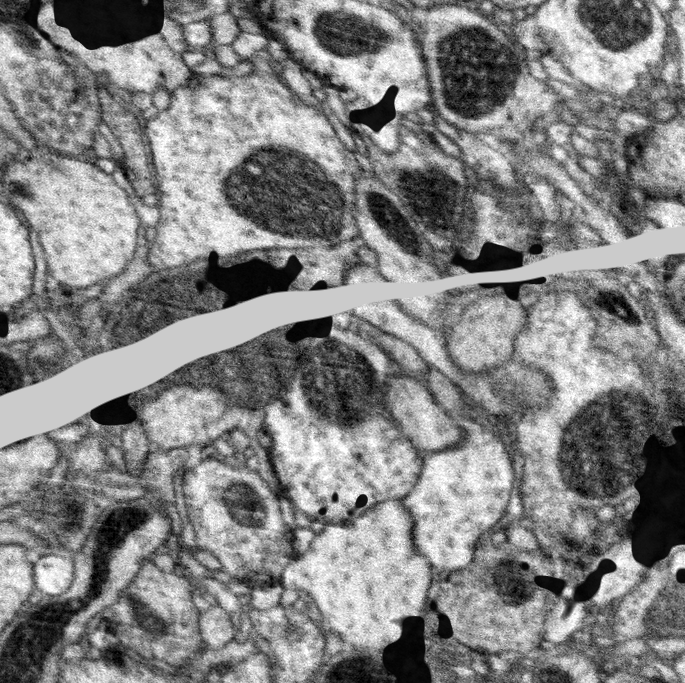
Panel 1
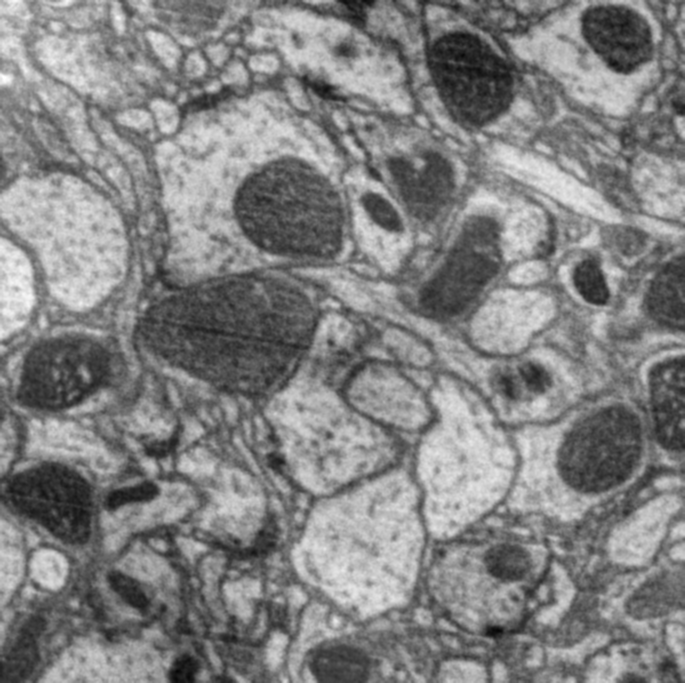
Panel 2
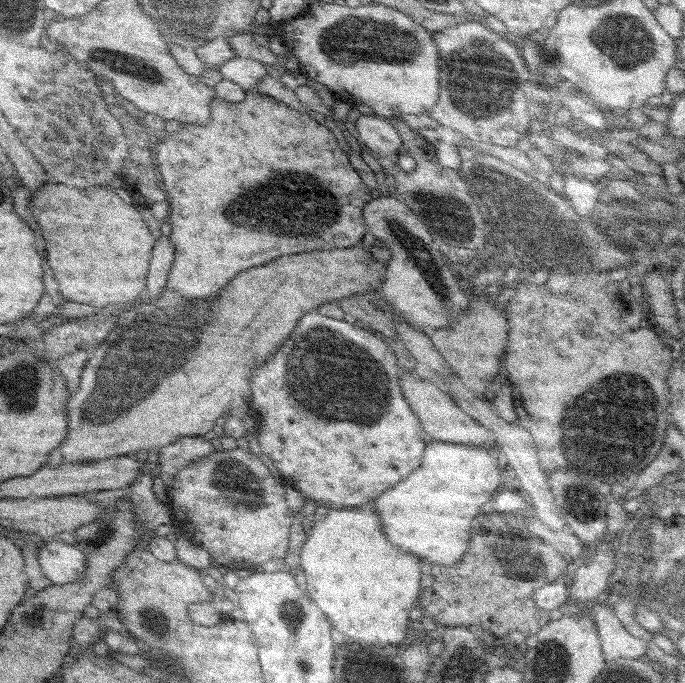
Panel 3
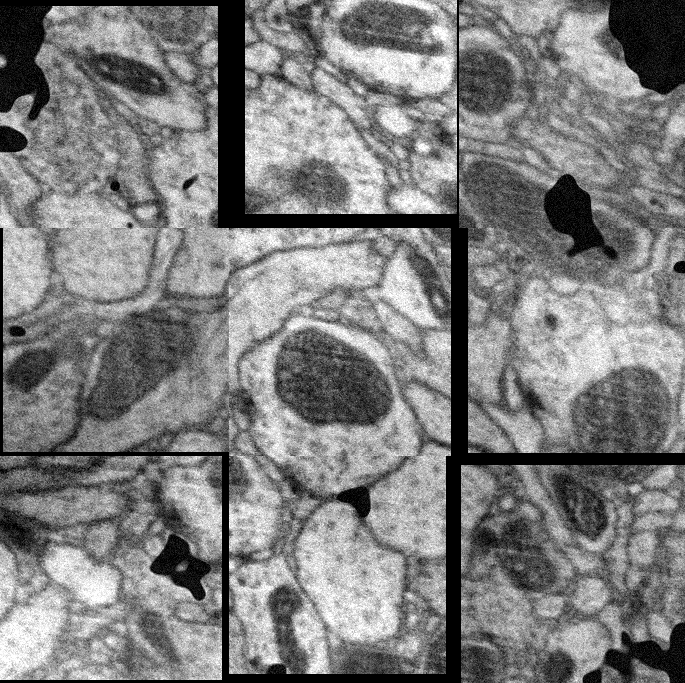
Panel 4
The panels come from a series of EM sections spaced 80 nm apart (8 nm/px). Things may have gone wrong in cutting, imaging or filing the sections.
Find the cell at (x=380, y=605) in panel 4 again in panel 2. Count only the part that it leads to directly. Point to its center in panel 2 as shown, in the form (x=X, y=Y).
(x=362, y=549)

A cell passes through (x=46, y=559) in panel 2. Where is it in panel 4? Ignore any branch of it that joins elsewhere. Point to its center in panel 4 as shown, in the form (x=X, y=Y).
(x=97, y=584)

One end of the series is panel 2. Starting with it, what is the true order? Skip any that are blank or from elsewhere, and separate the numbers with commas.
2, 1, 3, 4

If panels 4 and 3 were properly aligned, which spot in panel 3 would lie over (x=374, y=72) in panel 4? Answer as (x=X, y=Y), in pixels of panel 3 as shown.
(x=358, y=86)

